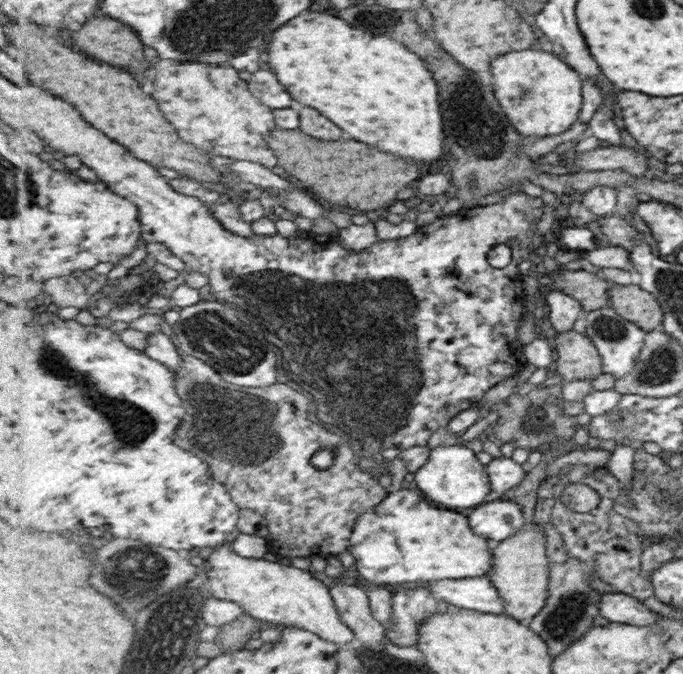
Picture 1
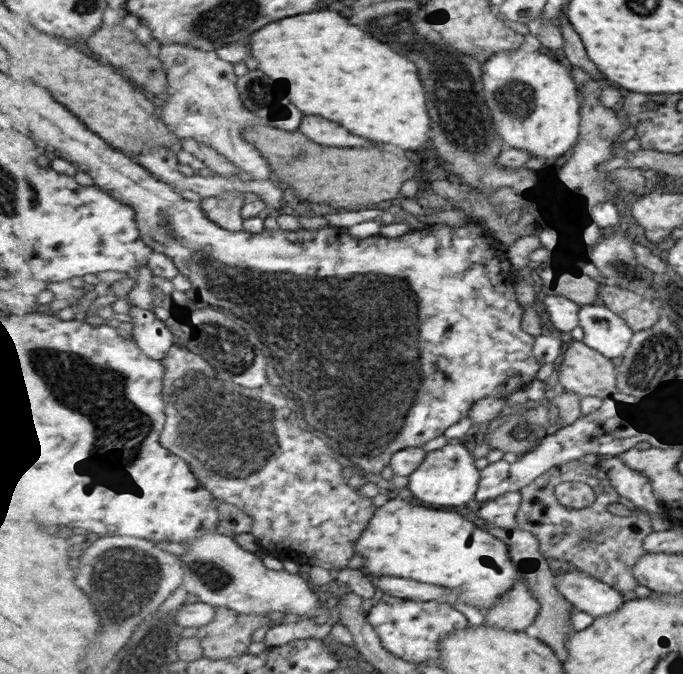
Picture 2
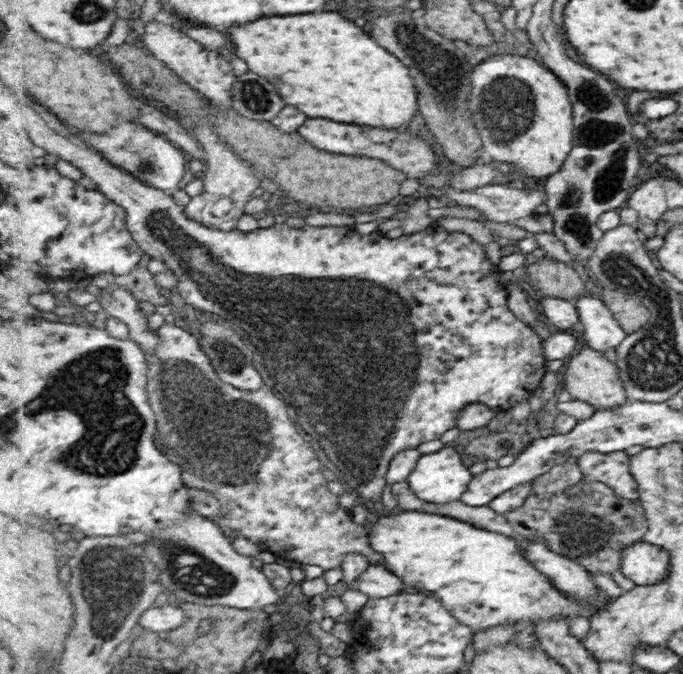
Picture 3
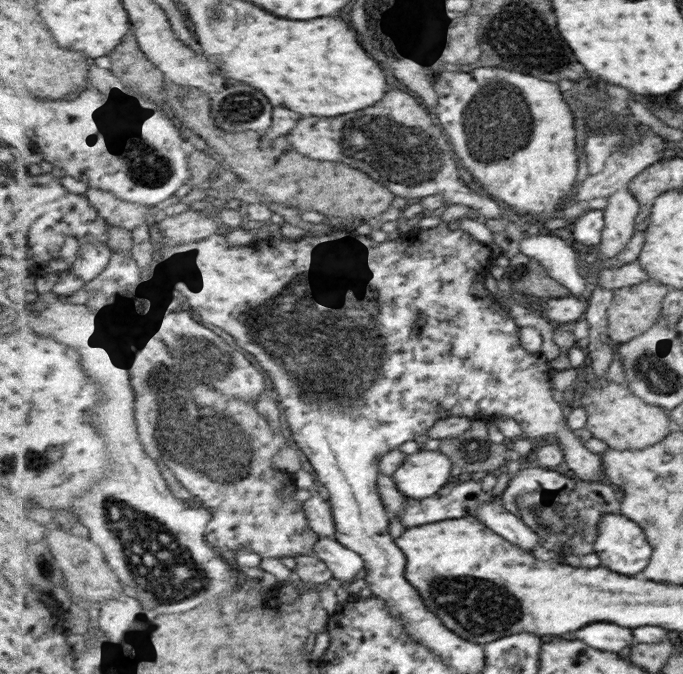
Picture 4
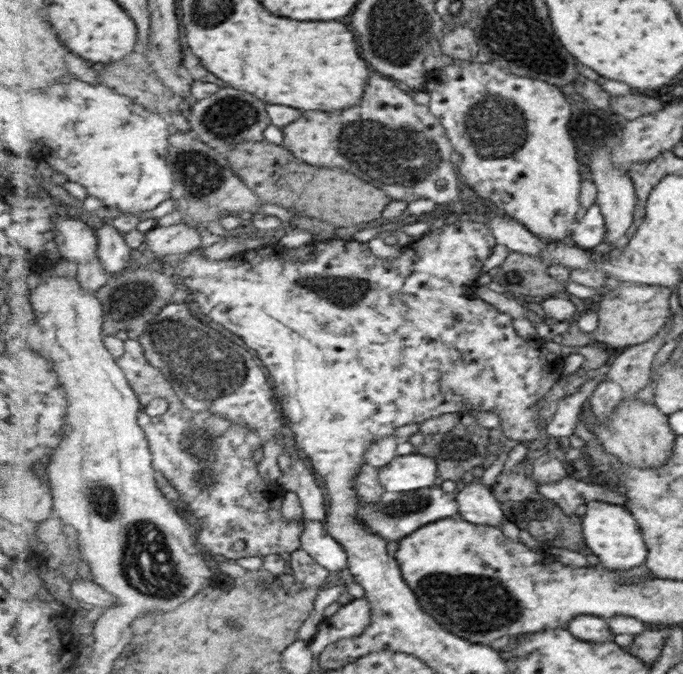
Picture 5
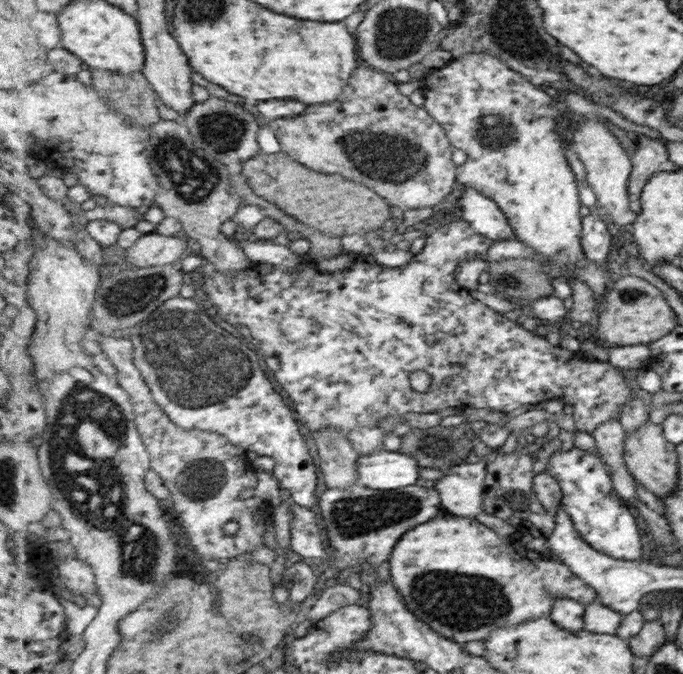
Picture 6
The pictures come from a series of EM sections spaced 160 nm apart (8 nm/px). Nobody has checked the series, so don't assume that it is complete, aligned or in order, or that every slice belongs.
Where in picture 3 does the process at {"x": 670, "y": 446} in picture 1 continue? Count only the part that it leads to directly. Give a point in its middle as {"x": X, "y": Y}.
{"x": 682, "y": 420}

